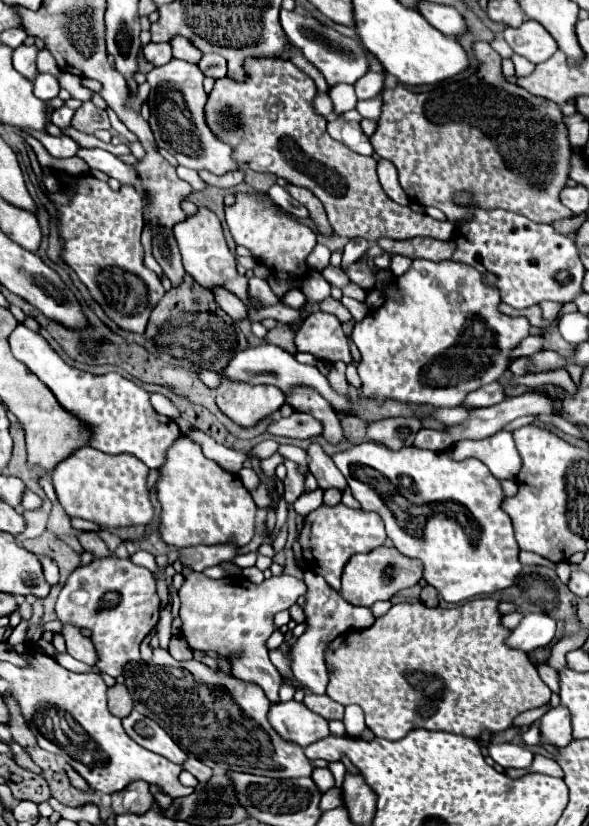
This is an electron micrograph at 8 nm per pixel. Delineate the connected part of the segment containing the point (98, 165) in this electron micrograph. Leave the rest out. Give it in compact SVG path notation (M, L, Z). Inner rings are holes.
M80 149L78 157L84 159L90 169L100 169L108 177L114 177L120 183L126 183L130 187L136 187L138 175L136 175L134 167L122 163L118 157L110 155L108 151L102 151L102 149Z

